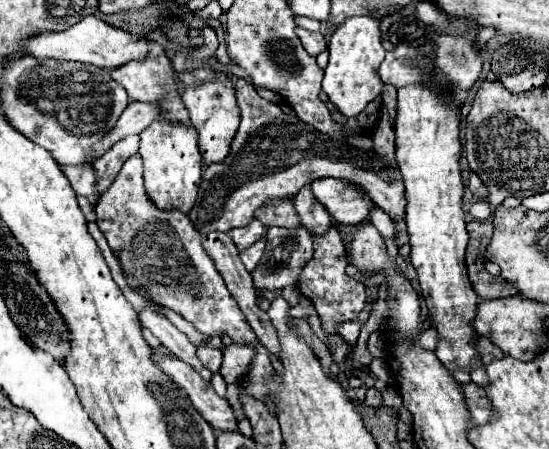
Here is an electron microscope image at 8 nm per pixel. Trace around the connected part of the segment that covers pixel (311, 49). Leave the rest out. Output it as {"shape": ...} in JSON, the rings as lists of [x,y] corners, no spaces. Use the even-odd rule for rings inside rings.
{"shape":[[[297,27],[295,31],[297,31],[297,37],[301,39],[301,45],[305,47],[305,51],[309,55],[317,57],[321,51],[327,49],[327,41],[325,41],[323,33],[319,33],[319,31],[307,31],[307,29],[301,29],[301,27]]]}

